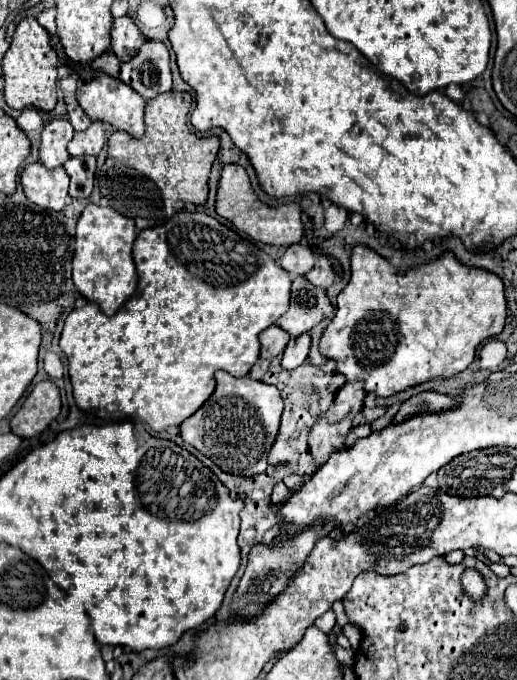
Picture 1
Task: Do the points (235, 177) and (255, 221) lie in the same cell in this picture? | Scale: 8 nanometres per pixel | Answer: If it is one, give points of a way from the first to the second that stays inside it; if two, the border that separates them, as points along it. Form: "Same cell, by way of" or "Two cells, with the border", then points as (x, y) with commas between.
Same cell, by way of (247, 198)

